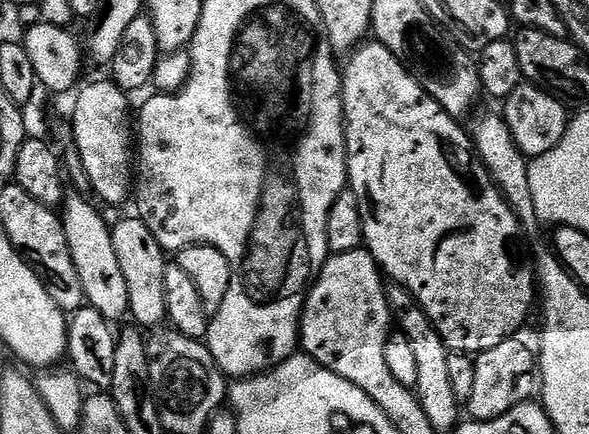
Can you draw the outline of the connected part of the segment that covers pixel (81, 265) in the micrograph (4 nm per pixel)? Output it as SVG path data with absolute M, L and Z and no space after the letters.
M79 195L66 198L61 207L63 226L65 227L66 242L69 243L70 255L73 258L77 275L80 276L84 300L92 309L99 310L103 318L112 323L118 323L127 317L128 287L125 275L121 272L121 265L117 260L110 224L99 215L98 211Z

